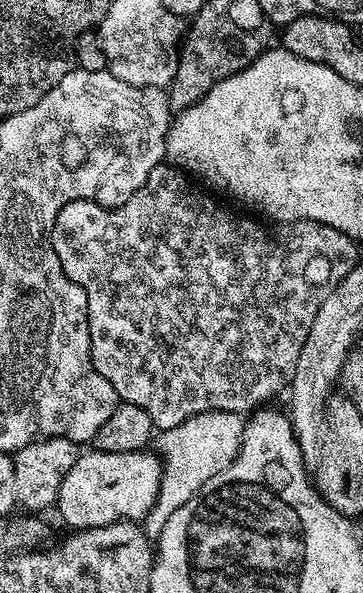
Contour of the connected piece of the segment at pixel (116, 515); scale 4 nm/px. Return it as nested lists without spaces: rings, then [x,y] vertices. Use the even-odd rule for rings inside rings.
[[[95,448],[89,454],[81,453],[76,459],[74,468],[66,472],[56,497],[55,509],[60,510],[60,518],[73,531],[89,530],[99,526],[109,526],[125,520],[143,520],[156,502],[160,487],[160,471],[162,462],[155,453],[148,454],[147,449],[138,452],[102,452]]]

